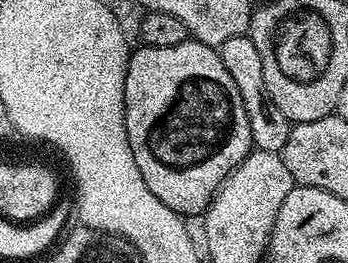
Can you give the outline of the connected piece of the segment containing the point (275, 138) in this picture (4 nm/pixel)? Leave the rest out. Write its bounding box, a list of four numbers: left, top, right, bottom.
[217,34,292,154]

